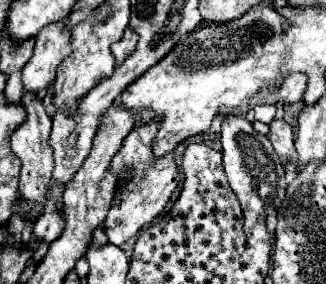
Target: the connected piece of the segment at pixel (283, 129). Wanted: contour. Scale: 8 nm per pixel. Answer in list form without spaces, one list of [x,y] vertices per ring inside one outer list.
[[[273,120],[269,124],[269,140],[287,172],[293,172],[297,166],[297,152],[293,146],[293,130],[285,120]]]

